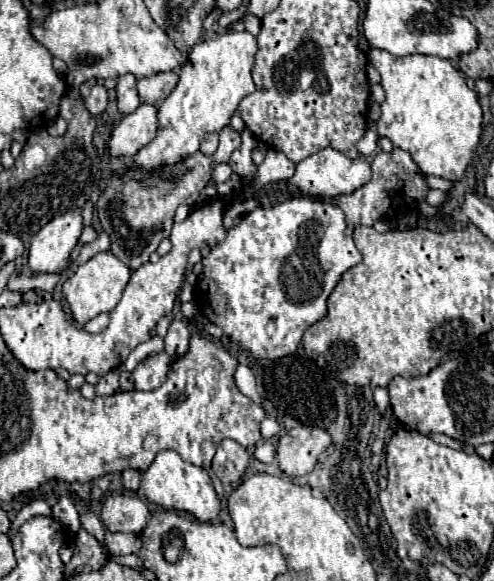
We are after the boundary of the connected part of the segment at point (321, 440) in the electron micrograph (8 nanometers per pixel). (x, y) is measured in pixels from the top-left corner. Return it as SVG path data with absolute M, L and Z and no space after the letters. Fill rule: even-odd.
M298 426L278 440L276 458L280 470L288 476L306 476L316 466L318 454L332 444L326 430L316 426Z

